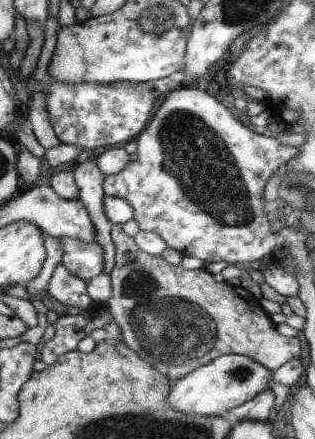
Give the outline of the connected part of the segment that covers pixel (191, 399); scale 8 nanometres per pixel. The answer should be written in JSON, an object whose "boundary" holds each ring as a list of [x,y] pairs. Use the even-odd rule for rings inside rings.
{"boundary":[[[224,354],[188,373],[186,377],[175,381],[168,393],[168,404],[174,410],[202,416],[222,416],[228,410],[238,407],[258,393],[270,388],[272,370],[244,354]]]}

